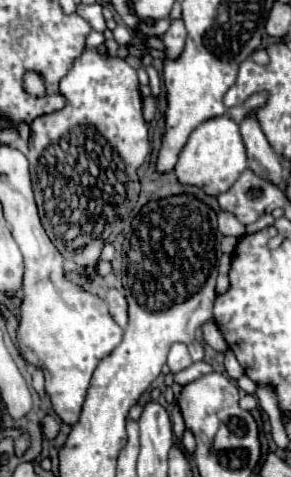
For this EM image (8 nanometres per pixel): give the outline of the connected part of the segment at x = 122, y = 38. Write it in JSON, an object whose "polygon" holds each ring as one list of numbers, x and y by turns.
{"polygon":[[117,25,113,30,113,37,120,46,127,46,131,43,132,32,124,25]]}

